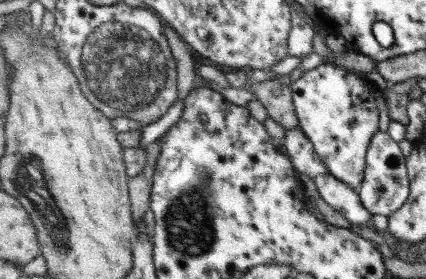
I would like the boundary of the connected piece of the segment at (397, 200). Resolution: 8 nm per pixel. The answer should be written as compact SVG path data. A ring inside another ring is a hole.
M376 131L368 143L365 151L365 167L363 178L356 192L370 215L385 215L398 209L408 197L409 181L405 169L406 158L402 156L396 141L392 141L386 132Z

